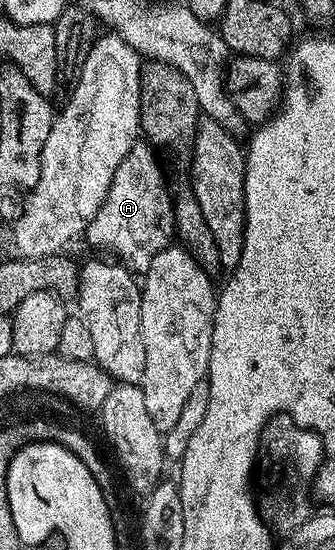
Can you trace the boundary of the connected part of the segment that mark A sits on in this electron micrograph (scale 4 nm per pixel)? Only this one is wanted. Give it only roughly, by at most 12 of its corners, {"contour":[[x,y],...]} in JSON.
{"contour":[[132,148],[86,240],[133,273],[173,242],[173,196]]}

